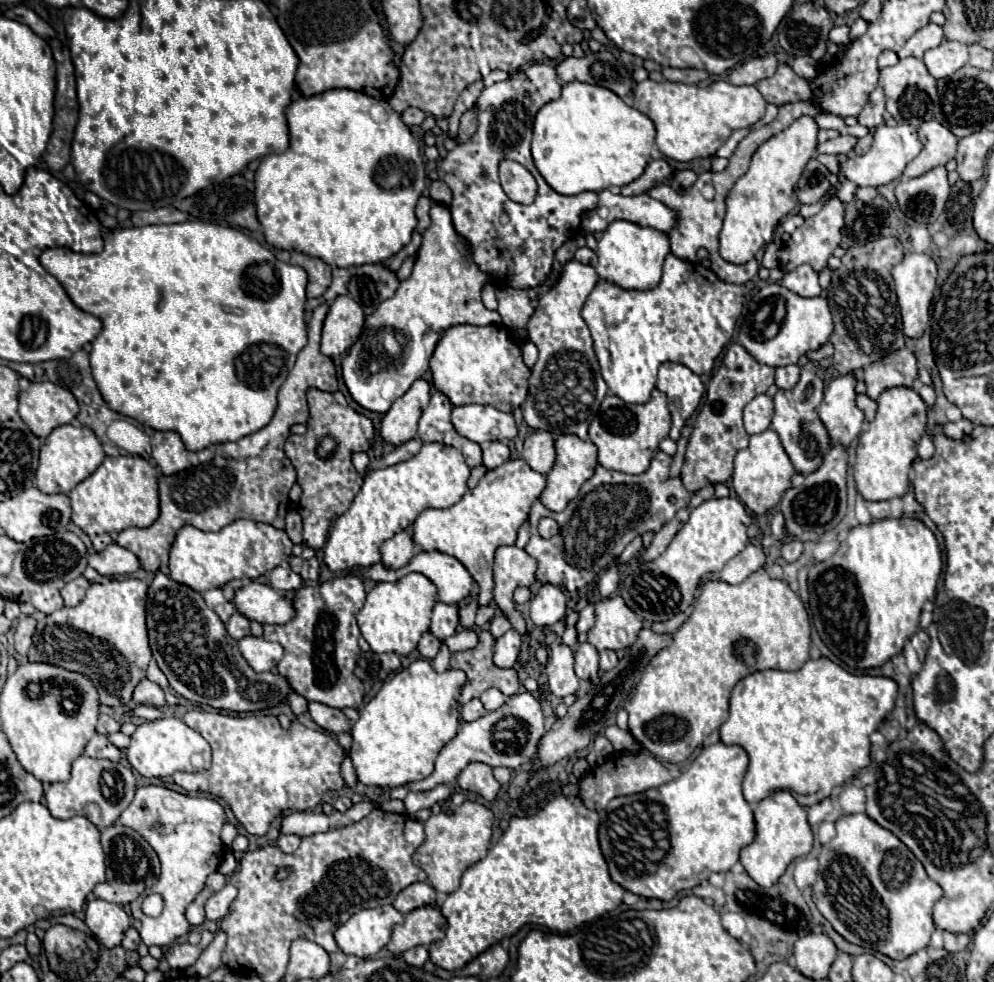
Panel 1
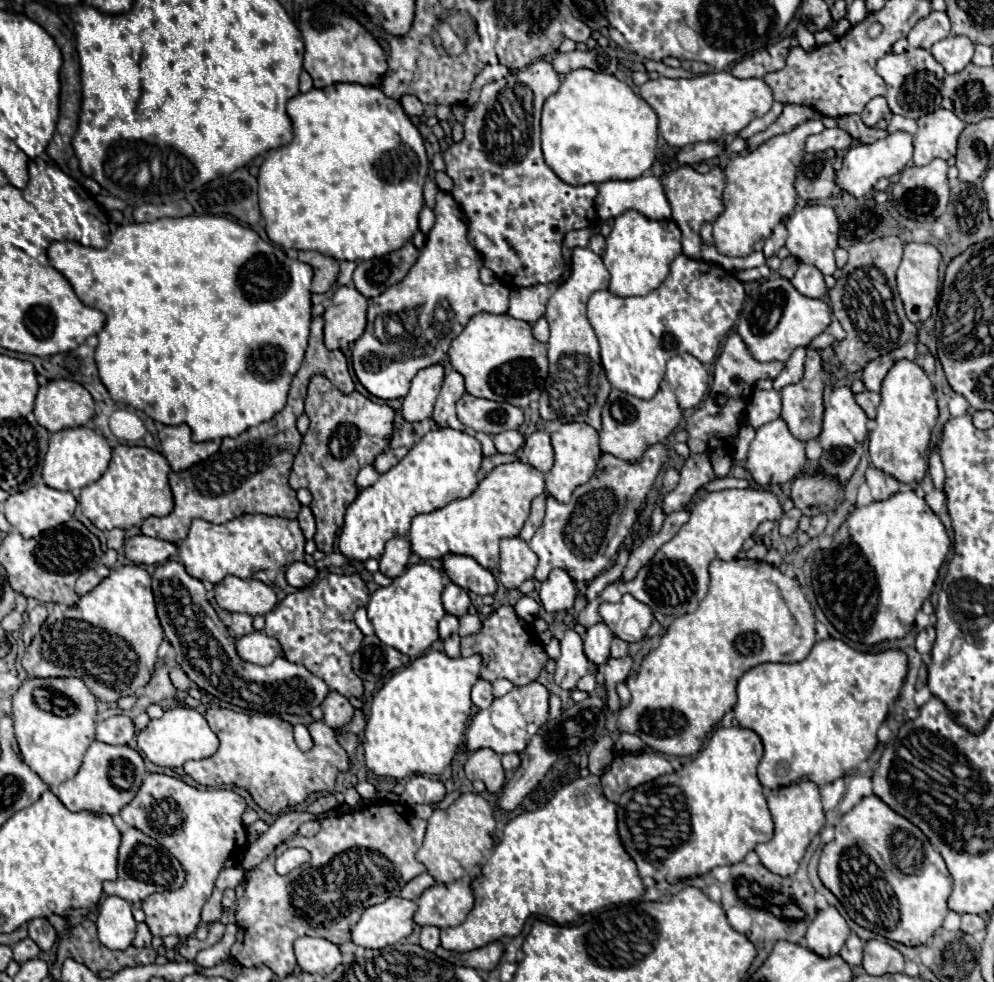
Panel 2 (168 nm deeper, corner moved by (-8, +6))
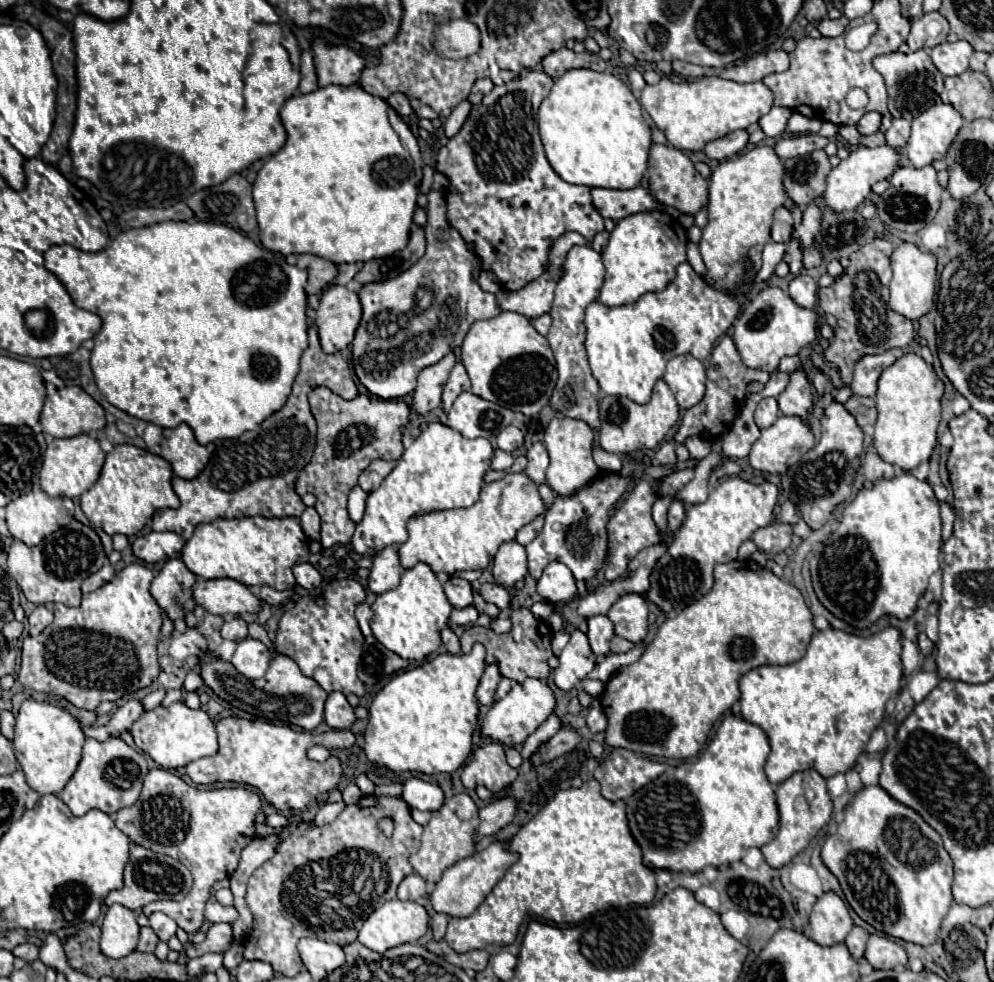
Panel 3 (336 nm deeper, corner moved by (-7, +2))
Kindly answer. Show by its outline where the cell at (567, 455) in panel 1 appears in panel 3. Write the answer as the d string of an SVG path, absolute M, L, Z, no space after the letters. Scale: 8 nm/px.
M553 418L551 424L545 430L545 446L551 458L551 464L547 468L547 486L557 492L557 494L573 494L575 490L583 488L597 472L599 468L593 462L593 454L591 454L591 446L593 446L593 430L581 422L581 420L573 420L573 418Z

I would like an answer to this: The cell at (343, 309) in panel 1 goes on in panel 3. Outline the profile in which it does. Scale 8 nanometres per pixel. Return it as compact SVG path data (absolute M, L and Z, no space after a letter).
M329 286L317 308L319 340L325 354L331 350L347 350L361 322L359 296L345 286Z

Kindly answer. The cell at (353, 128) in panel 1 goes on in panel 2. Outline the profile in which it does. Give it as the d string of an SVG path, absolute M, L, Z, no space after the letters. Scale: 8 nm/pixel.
M336 83L326 88L312 88L306 94L296 94L294 98L288 100L286 112L292 120L294 128L294 140L278 150L270 150L264 164L260 166L258 174L258 204L260 204L260 214L266 224L266 234L268 238L282 246L282 248L296 248L296 250L316 250L326 256L332 256L336 260L370 260L370 258L380 258L388 252L394 252L396 248L402 248L408 240L412 240L414 232L418 230L418 214L424 206L422 198L422 184L426 182L428 176L428 158L424 150L425 140L422 140L418 128L408 120L406 112L402 106L384 96L380 88L376 86L362 86L356 83Z

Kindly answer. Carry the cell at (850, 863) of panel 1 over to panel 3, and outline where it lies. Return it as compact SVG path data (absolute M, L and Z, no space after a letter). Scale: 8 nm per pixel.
M881 786L863 788L845 808L845 818L837 826L837 832L823 844L821 860L839 880L849 906L875 930L919 946L929 946L935 942L941 920L953 902L953 862L945 852L939 834L925 824L915 810L893 800Z

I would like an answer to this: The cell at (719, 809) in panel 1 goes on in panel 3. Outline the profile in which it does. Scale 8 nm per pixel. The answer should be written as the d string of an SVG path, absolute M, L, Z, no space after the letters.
M725 716L715 732L715 738L695 760L667 768L665 774L635 792L627 800L627 820L635 842L641 846L643 864L653 870L701 872L707 866L727 866L741 860L749 848L769 844L779 828L779 814L773 786L763 772L767 754L769 742L759 726L735 716Z

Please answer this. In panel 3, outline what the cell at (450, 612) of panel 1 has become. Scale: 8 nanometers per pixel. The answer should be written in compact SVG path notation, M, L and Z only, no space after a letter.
M449 578L449 580L445 580L443 588L445 588L445 596L447 596L447 600L451 602L453 608L461 610L461 608L471 606L473 590L471 590L471 584L467 580L463 580L463 578Z

